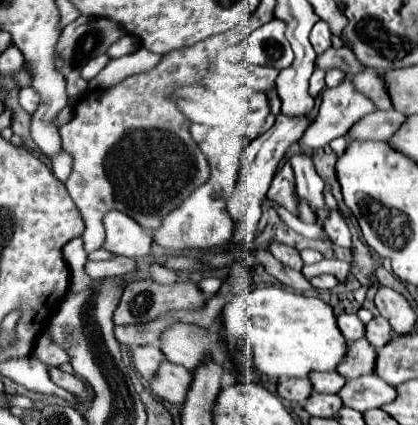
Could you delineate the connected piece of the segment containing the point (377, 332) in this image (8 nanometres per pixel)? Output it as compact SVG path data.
M375 315L369 323L365 323L365 339L373 343L373 347L383 347L391 339L391 325L381 315Z

